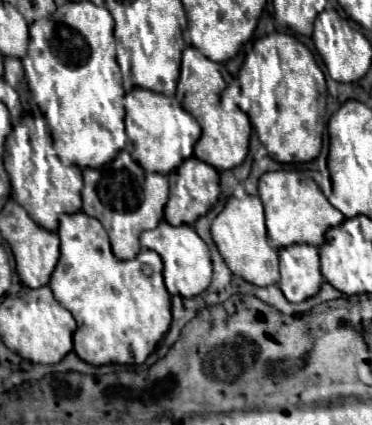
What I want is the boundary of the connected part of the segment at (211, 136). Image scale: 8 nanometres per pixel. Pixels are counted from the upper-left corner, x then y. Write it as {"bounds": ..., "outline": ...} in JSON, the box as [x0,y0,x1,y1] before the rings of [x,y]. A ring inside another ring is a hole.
{"bounds":[176,47,251,171],"outline":[[[187,47],[182,53],[176,97],[183,99],[183,107],[201,123],[201,139],[195,143],[193,155],[219,171],[241,165],[249,149],[251,123],[237,107],[237,79],[233,79],[223,65],[205,59],[205,55],[201,55],[195,47]]]}

